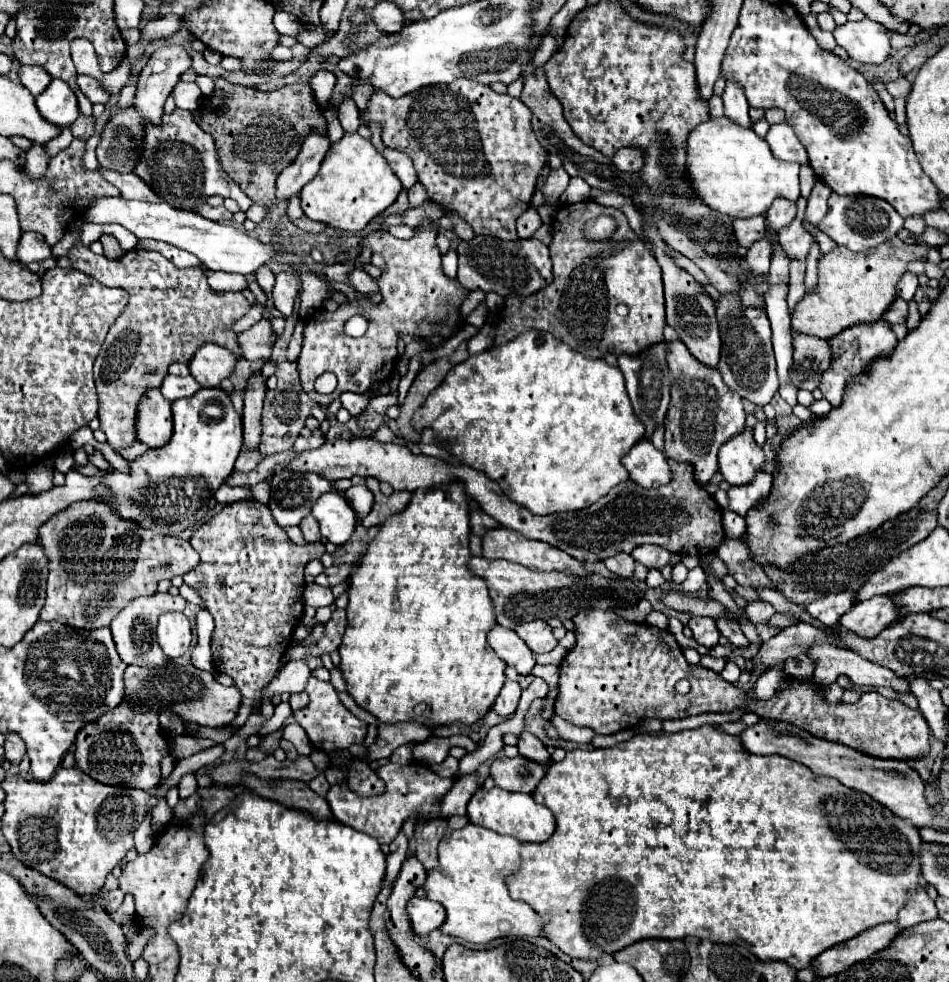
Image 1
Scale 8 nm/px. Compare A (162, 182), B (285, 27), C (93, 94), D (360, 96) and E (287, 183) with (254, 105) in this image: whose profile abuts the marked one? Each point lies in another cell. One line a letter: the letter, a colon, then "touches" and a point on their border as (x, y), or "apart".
A: touches (221, 165)
B: apart
C: apart
D: apart
E: touches (294, 159)

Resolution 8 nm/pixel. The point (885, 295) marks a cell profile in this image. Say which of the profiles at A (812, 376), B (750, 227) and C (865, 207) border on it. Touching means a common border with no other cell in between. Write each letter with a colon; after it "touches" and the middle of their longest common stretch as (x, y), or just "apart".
A: touches (811, 335)
B: apart
C: touches (866, 250)

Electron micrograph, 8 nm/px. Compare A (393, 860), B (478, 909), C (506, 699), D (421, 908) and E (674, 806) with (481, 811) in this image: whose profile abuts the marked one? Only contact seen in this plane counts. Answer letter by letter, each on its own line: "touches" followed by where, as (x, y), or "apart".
A: apart
B: touches (495, 831)
C: apart
D: apart
E: touches (552, 815)

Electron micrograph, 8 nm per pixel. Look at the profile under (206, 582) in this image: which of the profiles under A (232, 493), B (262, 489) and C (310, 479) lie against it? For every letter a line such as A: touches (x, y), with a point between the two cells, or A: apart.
A: touches (240, 500)
B: touches (260, 502)
C: touches (274, 518)

